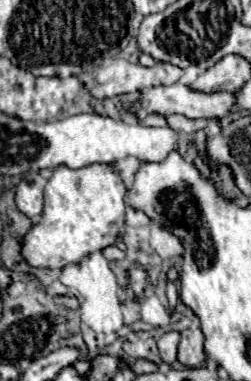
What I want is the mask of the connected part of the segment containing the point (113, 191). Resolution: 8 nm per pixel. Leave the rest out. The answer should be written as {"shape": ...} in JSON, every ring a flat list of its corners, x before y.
{"shape":[[92,164,80,170,58,166,44,190,44,210,24,236,20,254,34,268,64,270,68,264,112,246,124,226,124,194,126,186,110,166]]}

